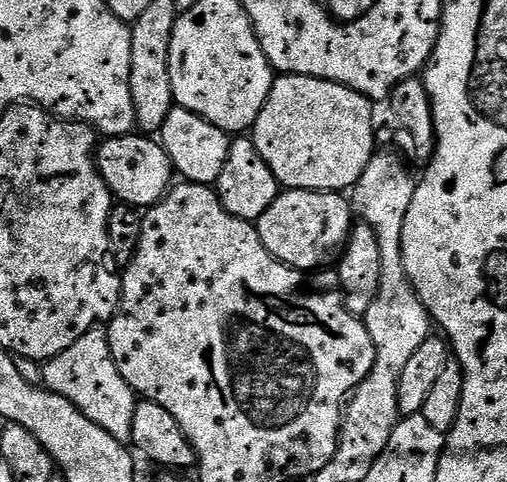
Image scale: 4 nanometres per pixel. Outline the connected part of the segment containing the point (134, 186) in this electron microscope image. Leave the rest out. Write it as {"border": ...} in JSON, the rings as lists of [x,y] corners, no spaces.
{"border":[[[143,133],[107,137],[98,144],[95,152],[95,165],[99,176],[111,190],[112,196],[120,204],[136,209],[155,206],[173,186],[173,168],[162,142],[153,140]]]}

